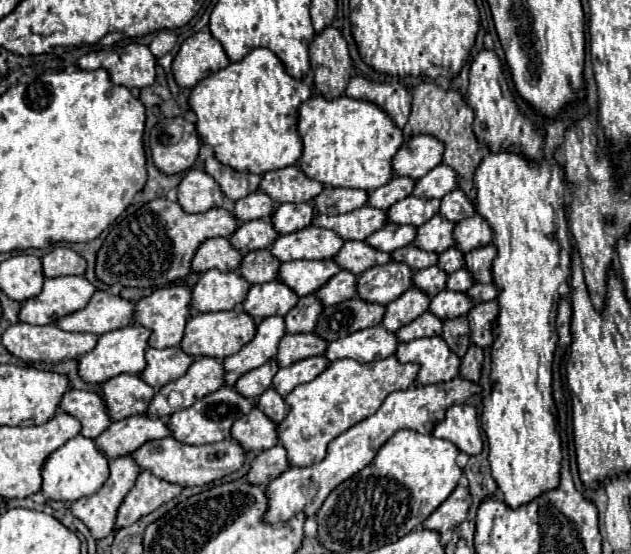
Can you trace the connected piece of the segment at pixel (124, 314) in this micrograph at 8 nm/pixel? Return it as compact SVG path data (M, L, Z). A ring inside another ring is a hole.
M97 291L87 303L87 307L57 319L55 325L63 331L103 335L107 331L121 329L131 321L133 321L131 301L125 301L117 295L109 295L105 291Z

